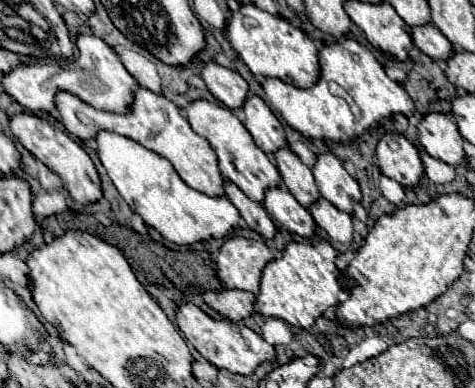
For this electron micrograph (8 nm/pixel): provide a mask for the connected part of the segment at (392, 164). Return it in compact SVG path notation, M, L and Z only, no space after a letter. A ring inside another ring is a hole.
M388 132L380 138L376 158L382 174L398 180L402 186L416 186L422 178L422 162L416 146L398 132Z

